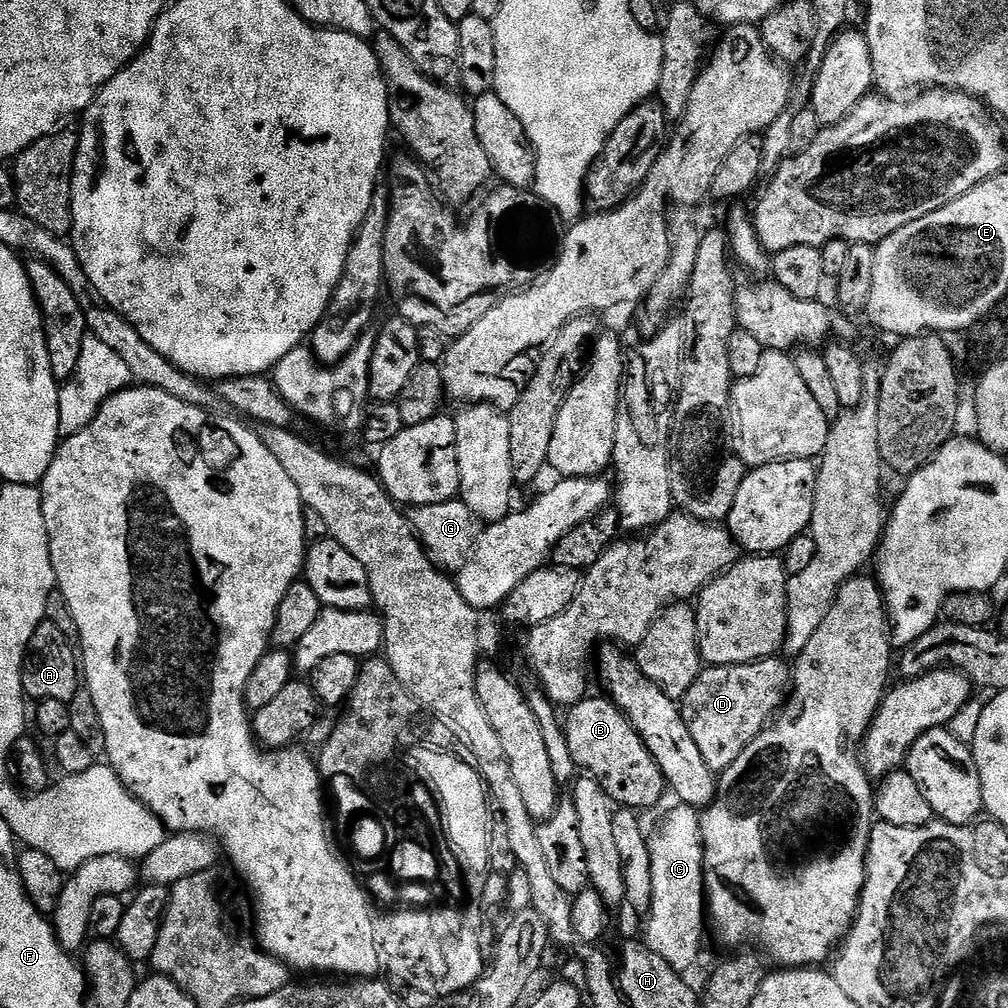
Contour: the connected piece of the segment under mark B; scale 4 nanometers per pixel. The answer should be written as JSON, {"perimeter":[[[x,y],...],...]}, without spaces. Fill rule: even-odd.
{"perimeter":[[[603,695],[591,696],[571,705],[567,709],[568,720],[563,721],[563,730],[577,769],[594,777],[602,790],[606,790],[613,805],[633,810],[654,807],[663,798],[664,792],[666,796],[664,775],[658,762],[654,762],[650,750],[646,750],[642,738],[617,704]]]}

